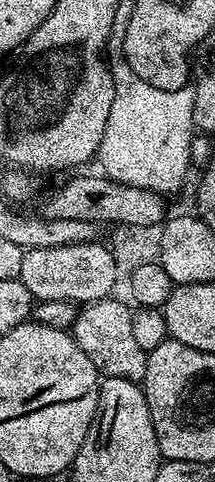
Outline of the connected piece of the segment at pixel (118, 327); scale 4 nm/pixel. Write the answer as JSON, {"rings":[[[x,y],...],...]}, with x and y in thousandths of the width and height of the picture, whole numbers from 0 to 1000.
{"rings":[[[484,616],[474,624],[391,631],[349,651],[340,697],[349,707],[414,737],[433,761],[479,782],[577,782],[605,790],[660,793],[674,778],[684,734],[619,697],[619,641],[530,618]]]}

